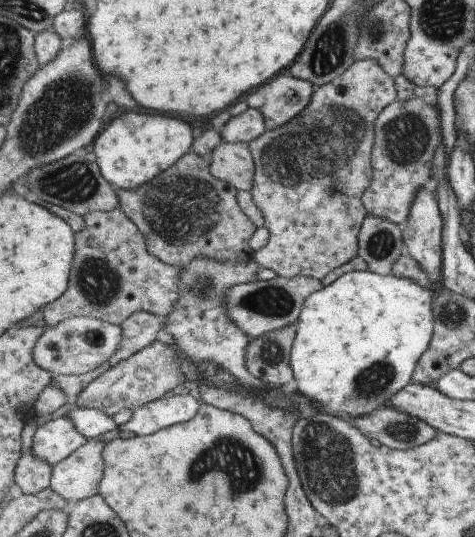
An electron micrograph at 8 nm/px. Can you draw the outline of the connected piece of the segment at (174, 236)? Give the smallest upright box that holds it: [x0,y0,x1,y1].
[117,150,257,269]

